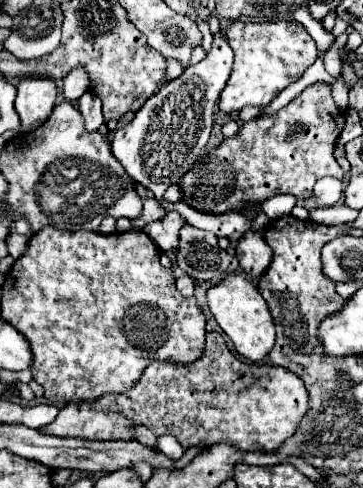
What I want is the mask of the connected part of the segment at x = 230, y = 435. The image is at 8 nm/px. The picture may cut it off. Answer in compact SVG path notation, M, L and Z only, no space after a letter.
M215 331L207 333L207 341L203 353L197 361L191 363L171 363L171 361L153 361L145 373L139 377L133 389L125 393L107 393L107 397L97 397L97 401L79 401L67 403L53 423L41 427L39 431L55 437L77 437L89 441L117 441L117 439L133 439L131 425L145 425L155 435L173 435L185 449L191 445L207 447L219 441L227 441L229 445L241 451L277 451L297 429L303 415L307 413L309 395L303 381L277 365L251 365L239 361L223 341L223 337Z

